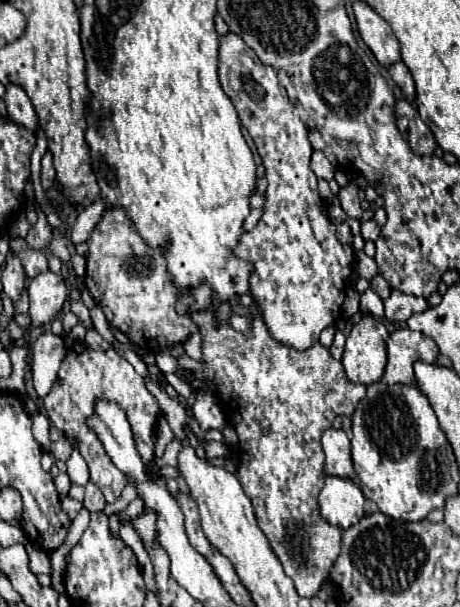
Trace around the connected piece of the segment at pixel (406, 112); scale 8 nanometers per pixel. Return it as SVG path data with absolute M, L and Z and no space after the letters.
M398 100L396 104L396 118L398 118L398 130L408 140L410 148L418 156L430 156L436 150L436 140L430 128L422 122L416 106L408 100Z

